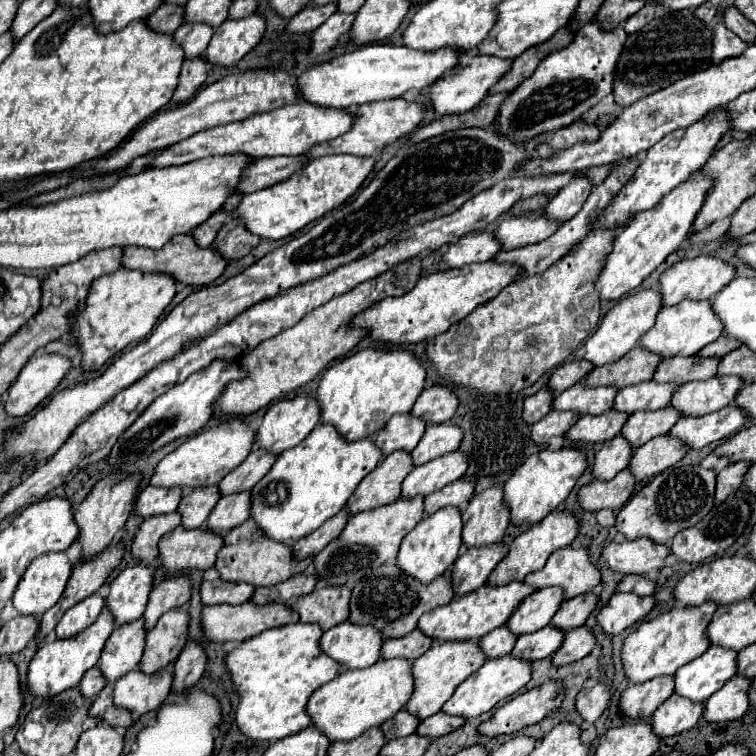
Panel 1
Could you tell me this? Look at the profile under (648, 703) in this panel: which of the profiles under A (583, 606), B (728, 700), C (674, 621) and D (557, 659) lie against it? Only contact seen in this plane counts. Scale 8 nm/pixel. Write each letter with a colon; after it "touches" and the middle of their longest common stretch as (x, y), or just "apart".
A: apart
B: apart
C: touches (651, 679)
D: apart

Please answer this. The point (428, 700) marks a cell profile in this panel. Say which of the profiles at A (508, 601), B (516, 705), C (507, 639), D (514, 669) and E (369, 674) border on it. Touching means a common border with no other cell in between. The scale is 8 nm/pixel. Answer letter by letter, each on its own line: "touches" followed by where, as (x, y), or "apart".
A: touches (454, 641)
B: apart
C: touches (481, 650)
D: touches (459, 684)
E: touches (412, 685)

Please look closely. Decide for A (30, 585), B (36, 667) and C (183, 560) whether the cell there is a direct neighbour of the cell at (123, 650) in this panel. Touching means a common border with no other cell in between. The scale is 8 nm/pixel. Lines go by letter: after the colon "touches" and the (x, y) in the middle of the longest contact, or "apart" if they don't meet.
A: apart
B: touches (104, 644)
C: apart

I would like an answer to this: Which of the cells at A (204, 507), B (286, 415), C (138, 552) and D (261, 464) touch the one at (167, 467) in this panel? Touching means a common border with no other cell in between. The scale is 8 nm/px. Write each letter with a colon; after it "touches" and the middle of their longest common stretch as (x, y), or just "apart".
A: touches (199, 487)
B: touches (254, 437)
C: apart
D: touches (236, 466)

